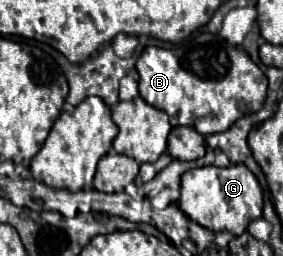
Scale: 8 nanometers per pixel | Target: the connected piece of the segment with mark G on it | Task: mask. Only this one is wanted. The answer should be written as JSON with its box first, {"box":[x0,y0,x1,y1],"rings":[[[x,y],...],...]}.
{"box":[181,164,263,236],"rings":[[[231,164],[227,168],[201,166],[187,170],[181,176],[181,212],[211,232],[227,230],[235,236],[243,234],[247,230],[247,224],[262,216],[263,204],[261,186],[251,170],[243,164]]]}

